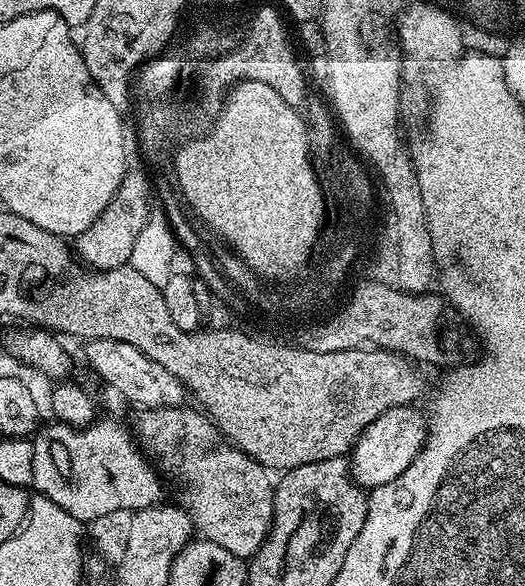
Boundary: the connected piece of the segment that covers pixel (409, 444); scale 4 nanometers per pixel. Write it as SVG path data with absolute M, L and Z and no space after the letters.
M403 405L388 409L384 413L380 413L380 417L376 417L376 421L372 421L372 425L368 425L364 429L364 433L360 433L348 459L350 478L359 487L373 489L384 485L388 481L400 477L400 473L404 473L404 469L408 469L408 465L412 465L412 461L424 446L428 430L423 412L421 415L416 408L417 406L414 405Z

